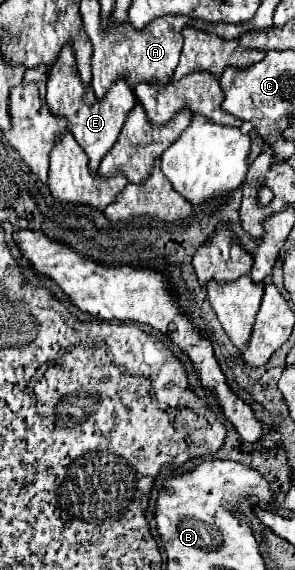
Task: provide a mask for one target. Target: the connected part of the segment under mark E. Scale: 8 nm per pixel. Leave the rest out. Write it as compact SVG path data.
M69 45L63 47L63 51L59 53L59 59L55 61L55 65L51 69L51 77L47 83L47 105L49 105L49 111L57 119L61 119L61 117L67 119L71 135L75 137L75 141L83 147L83 151L89 157L89 171L91 173L97 173L101 159L115 145L115 139L119 137L119 131L127 119L127 111L131 111L131 107L135 107L135 101L137 101L135 95L131 93L131 89L123 81L117 81L109 89L103 103L97 101L91 87L85 87L75 71L75 59L73 59L71 47Z

